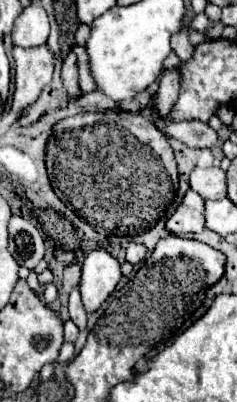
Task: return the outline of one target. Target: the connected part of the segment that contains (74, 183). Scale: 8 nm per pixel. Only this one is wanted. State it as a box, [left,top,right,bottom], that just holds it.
[46,110,178,236]

